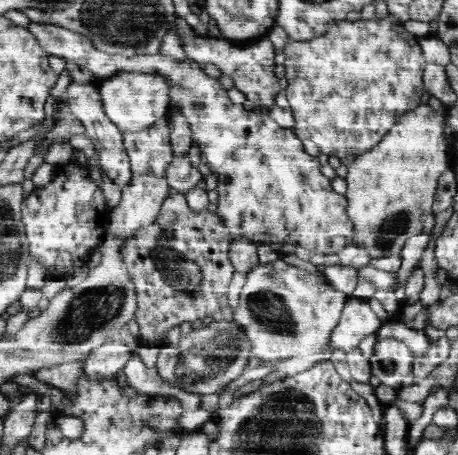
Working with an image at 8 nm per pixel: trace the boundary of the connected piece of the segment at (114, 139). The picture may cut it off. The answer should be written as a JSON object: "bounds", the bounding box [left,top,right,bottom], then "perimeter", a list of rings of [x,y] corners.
{"bounds":[68,83,134,187],"perimeter":[[[93,83],[90,86],[72,84],[72,86],[68,86],[68,93],[70,93],[70,100],[68,100],[69,112],[79,118],[86,127],[86,135],[95,146],[96,157],[104,172],[112,178],[114,184],[120,187],[130,186],[134,171],[132,171],[132,163],[130,163],[130,155],[128,155],[126,143],[124,143],[124,132],[114,122],[111,122],[110,117],[106,114],[97,83]]]}

